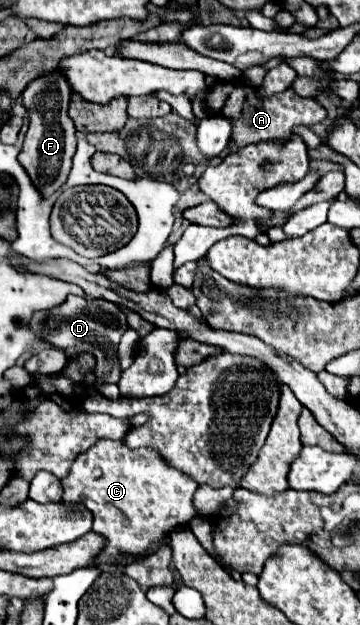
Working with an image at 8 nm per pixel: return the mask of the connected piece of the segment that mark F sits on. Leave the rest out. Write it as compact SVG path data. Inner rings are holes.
M53 71L49 75L41 75L35 81L31 81L23 91L23 105L29 111L29 131L23 139L23 147L19 153L19 163L23 163L31 183L39 187L43 199L49 199L55 191L63 187L67 181L67 175L71 171L71 157L75 153L77 145L77 131L73 127L73 121L67 115L69 99L71 99L71 87L67 79Z

